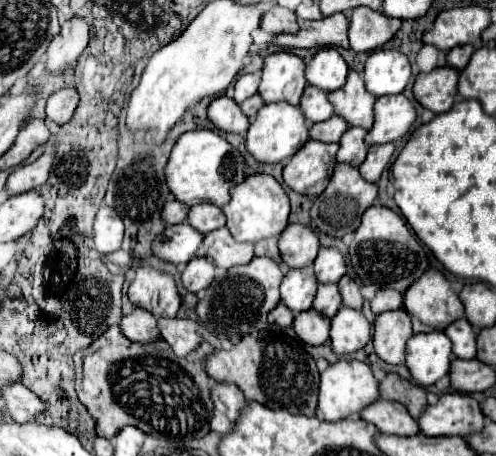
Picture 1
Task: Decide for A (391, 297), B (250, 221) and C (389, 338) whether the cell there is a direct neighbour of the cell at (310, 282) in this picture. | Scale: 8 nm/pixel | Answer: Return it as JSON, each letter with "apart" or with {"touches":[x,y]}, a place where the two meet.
{"A":"apart","B":"apart","C":"apart"}

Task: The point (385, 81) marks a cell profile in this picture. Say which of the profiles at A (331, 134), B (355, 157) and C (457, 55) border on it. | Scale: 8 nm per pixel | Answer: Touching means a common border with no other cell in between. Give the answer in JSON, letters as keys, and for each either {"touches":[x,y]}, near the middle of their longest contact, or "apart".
{"A":"apart","B":"apart","C":"apart"}

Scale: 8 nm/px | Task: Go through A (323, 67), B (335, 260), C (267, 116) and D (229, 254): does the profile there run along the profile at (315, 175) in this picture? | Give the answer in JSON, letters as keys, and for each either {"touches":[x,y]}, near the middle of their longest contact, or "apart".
{"A":"apart","B":"apart","C":{"touches":[301,147]},"D":"apart"}

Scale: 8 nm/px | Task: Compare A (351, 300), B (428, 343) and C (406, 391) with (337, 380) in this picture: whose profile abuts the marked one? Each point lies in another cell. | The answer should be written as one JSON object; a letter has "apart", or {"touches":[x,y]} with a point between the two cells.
{"A":"apart","B":"apart","C":{"touches":[379,390]}}

